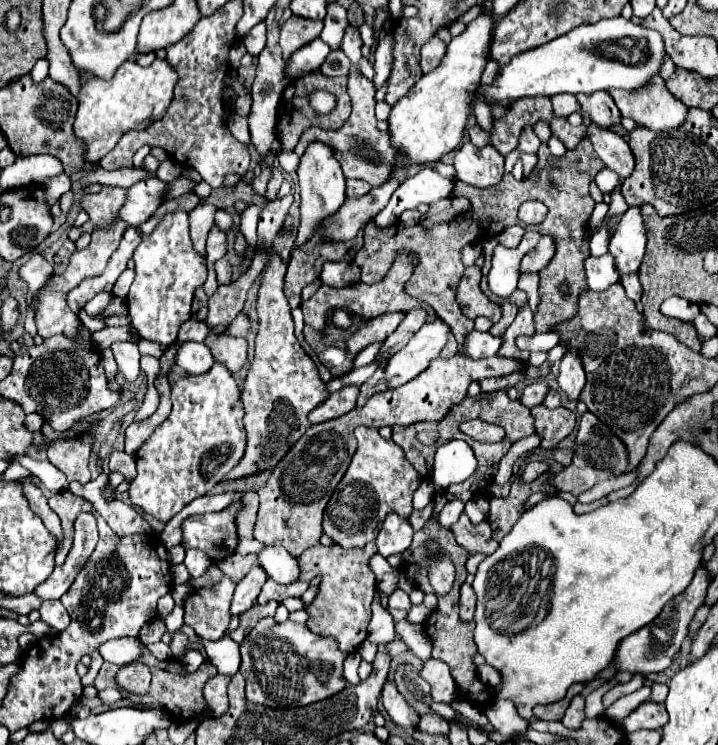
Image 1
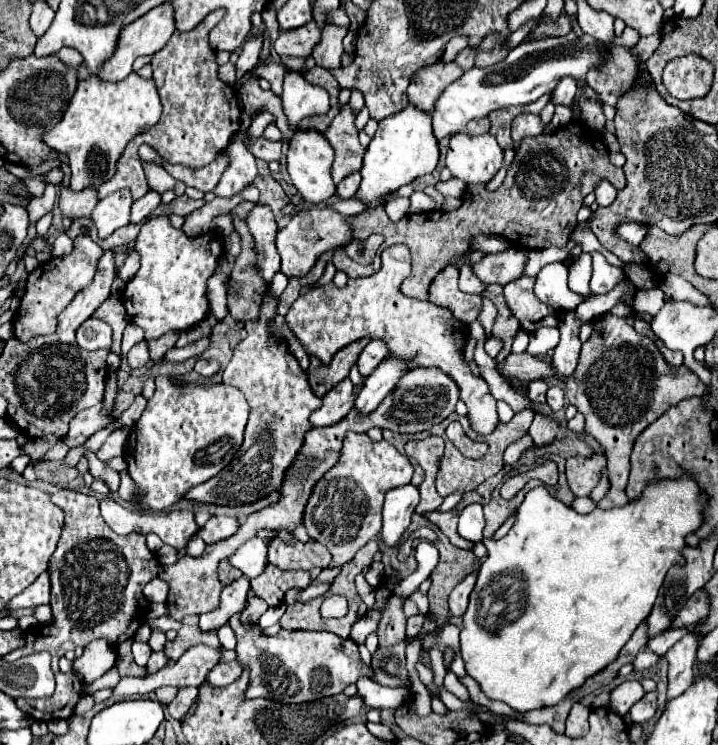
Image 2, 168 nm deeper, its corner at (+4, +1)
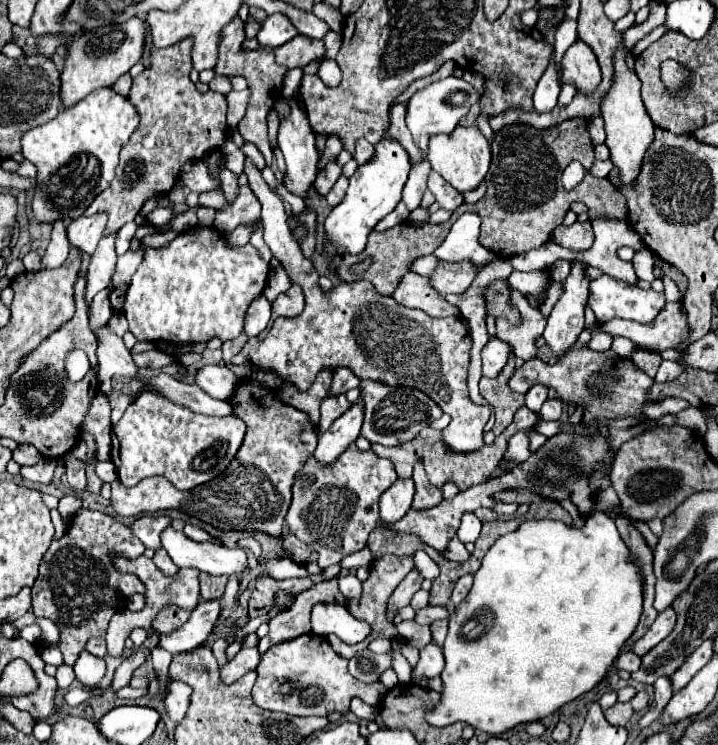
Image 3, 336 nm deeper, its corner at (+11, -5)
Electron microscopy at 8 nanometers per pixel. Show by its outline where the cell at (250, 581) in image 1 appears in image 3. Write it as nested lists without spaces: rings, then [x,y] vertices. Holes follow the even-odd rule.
[[[212,599],[212,601],[200,601],[200,605],[192,611],[188,623],[184,623],[178,631],[170,633],[170,635],[162,635],[160,637],[160,645],[170,651],[172,655],[182,653],[182,651],[190,651],[200,647],[206,637],[212,633],[218,617],[220,617],[220,601]]]

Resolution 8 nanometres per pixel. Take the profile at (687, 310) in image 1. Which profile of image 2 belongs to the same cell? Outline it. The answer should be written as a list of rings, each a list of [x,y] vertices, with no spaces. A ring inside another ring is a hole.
[[[657,287],[657,289],[651,289],[651,291],[643,291],[639,289],[637,295],[635,295],[635,311],[643,311],[647,315],[655,315],[661,307],[663,307],[663,291]]]

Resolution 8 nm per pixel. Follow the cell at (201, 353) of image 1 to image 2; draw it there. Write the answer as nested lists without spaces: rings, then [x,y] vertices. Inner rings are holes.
[[[199,359],[197,363],[195,363],[195,371],[203,377],[203,379],[209,379],[209,377],[213,377],[215,373],[219,373],[221,371],[221,363],[217,361],[217,359]]]

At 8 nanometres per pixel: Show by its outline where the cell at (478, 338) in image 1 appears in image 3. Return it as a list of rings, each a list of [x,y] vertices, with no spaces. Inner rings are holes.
[[[498,337],[490,339],[482,349],[482,373],[486,377],[496,377],[508,361],[508,351],[508,343],[500,341]]]

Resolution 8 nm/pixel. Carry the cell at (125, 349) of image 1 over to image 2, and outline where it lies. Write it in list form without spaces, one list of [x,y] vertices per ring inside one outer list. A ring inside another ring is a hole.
[[[89,317],[81,329],[77,331],[77,345],[85,351],[95,351],[95,349],[109,349],[111,347],[111,327],[97,319],[97,317]]]

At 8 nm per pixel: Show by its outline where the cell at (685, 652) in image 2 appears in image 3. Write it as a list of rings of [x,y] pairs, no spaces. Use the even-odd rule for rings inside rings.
[[[660,677],[652,687],[654,687],[654,699],[652,699],[648,711],[642,715],[640,727],[648,727],[654,719],[658,719],[660,713],[664,711],[664,707],[668,705],[670,697],[672,697],[672,683],[670,683],[670,677]]]

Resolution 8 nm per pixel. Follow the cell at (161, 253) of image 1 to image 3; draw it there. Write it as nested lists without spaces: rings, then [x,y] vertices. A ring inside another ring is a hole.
[[[194,227],[180,237],[176,237],[170,245],[154,249],[144,249],[144,259],[136,273],[132,275],[132,283],[126,291],[124,315],[130,323],[130,331],[138,341],[170,341],[170,343],[206,343],[212,337],[220,337],[222,341],[234,339],[244,327],[244,315],[248,305],[262,293],[268,277],[268,265],[260,259],[260,253],[250,243],[244,247],[230,247],[224,235],[212,227]]]

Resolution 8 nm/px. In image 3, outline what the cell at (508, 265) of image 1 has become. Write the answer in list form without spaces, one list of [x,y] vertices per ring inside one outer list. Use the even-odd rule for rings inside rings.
[[[428,255],[428,257],[422,257],[422,259],[416,259],[412,267],[414,273],[420,273],[420,275],[432,275],[440,265],[440,259],[436,255]]]

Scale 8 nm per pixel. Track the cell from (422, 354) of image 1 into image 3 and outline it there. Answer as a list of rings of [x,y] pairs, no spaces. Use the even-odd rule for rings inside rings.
[[[360,397],[358,403],[352,403],[350,409],[344,415],[340,415],[326,433],[318,435],[318,447],[314,451],[314,457],[320,463],[336,461],[346,451],[346,447],[356,441],[362,423],[364,423],[364,399]]]

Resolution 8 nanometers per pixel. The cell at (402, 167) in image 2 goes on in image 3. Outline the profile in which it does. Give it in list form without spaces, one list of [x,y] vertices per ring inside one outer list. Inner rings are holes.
[[[384,137],[380,143],[376,143],[372,159],[356,169],[356,173],[350,177],[350,187],[344,199],[324,221],[326,233],[330,237],[330,245],[326,247],[326,251],[340,255],[360,253],[366,247],[366,237],[374,229],[374,225],[400,203],[402,187],[410,175],[410,169],[412,161],[408,159],[408,151],[404,151],[404,147],[396,139]]]

